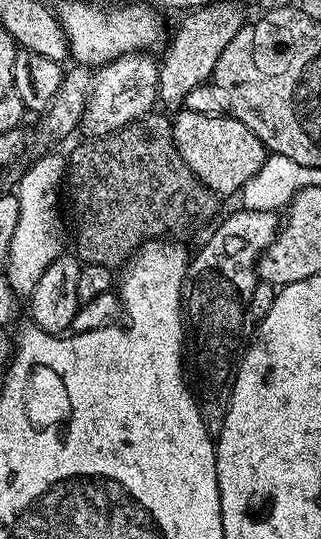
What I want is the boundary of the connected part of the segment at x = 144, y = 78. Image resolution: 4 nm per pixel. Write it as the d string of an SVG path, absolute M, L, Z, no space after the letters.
M148 53L124 55L107 64L95 76L82 122L83 130L88 130L89 136L109 135L112 131L122 129L127 123L141 119L155 108L152 106L157 106L160 93L160 69L157 60L155 58L152 60L150 56L151 54Z

